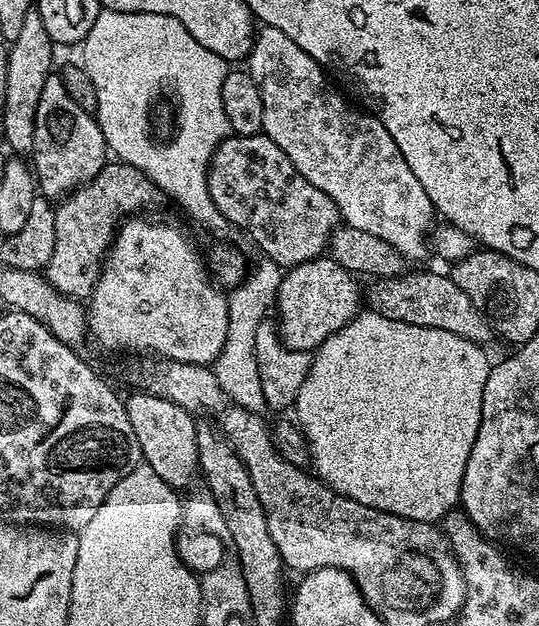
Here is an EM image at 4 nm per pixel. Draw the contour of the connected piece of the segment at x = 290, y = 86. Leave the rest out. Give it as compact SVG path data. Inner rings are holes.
M262 25L255 32L254 45L250 48L248 64L250 64L248 66L249 75L256 83L256 87L260 87L260 100L264 103L262 132L274 140L276 147L280 147L284 151L284 155L288 155L288 159L292 159L296 171L300 171L300 175L304 175L304 179L308 179L308 183L320 187L320 191L324 191L324 195L328 195L328 199L332 199L332 203L336 203L339 218L345 224L351 225L352 228L358 229L362 233L376 235L376 239L384 239L384 243L396 247L396 251L400 251L400 255L411 262L420 260L425 253L428 253L428 238L431 236L432 226L436 221L434 204L432 199L428 199L424 187L420 187L420 179L416 179L416 175L412 175L412 167L408 167L408 163L404 163L404 155L400 155L400 147L396 147L396 143L392 139L392 135L388 135L384 123L380 123L380 119L373 113L355 107L337 88L334 90L330 86L329 79L331 80L331 78L327 76L322 66L316 63L316 59L312 59L312 55L308 55L308 51L304 51L304 47L296 47L296 43L292 43L292 39L288 39L288 35L284 35L284 31L276 31L276 27Z

